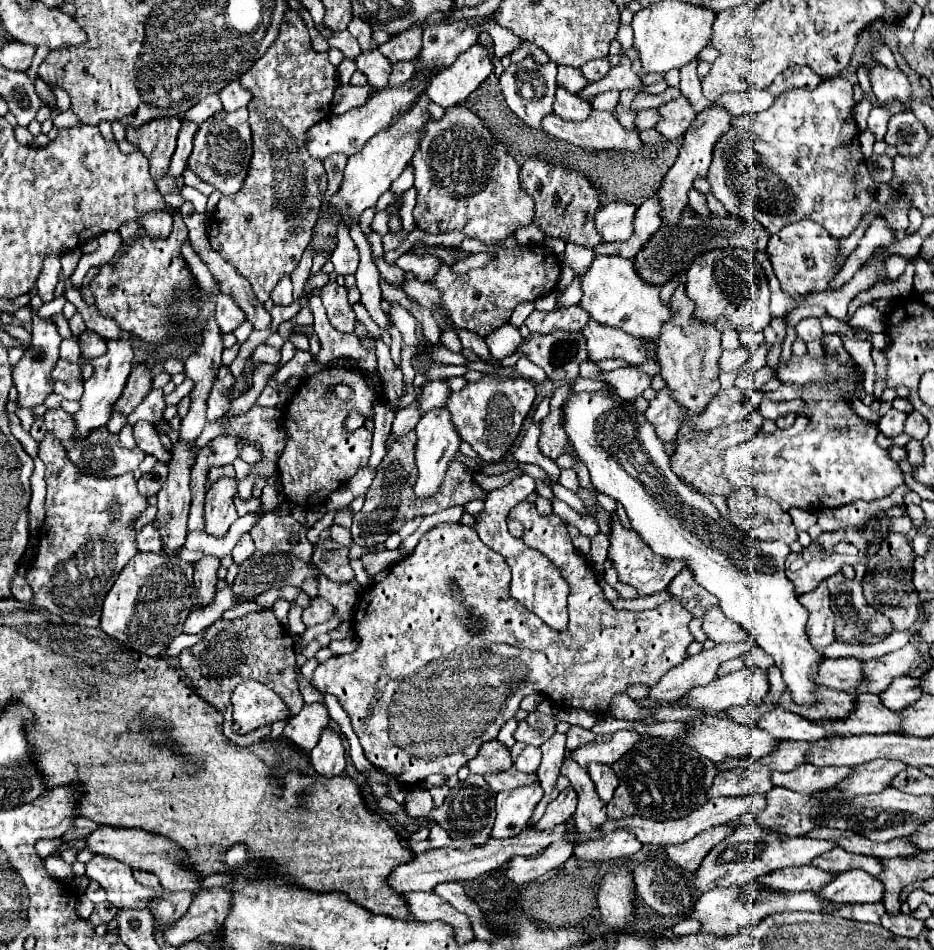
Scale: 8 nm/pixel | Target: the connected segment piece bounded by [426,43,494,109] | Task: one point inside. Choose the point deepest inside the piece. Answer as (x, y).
(451, 86)

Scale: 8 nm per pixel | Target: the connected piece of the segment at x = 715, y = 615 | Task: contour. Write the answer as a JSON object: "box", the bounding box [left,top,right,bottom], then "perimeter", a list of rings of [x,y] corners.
{"box":[702,607,748,643],"perimeter":[[[712,607],[706,611],[702,627],[704,627],[708,639],[712,639],[714,643],[736,643],[736,641],[744,641],[748,637],[744,627],[740,627],[738,623],[732,623],[720,611],[720,607]]]}

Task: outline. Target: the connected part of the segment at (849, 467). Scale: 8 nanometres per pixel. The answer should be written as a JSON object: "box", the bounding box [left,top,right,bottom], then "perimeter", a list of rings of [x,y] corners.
{"box":[724,351,904,511],"perimeter":[[[828,351],[822,353],[822,357],[790,357],[788,363],[780,361],[778,365],[770,367],[774,371],[774,377],[780,383],[786,385],[798,385],[804,387],[804,397],[800,397],[808,405],[808,413],[798,415],[796,423],[790,429],[778,429],[772,435],[758,433],[748,443],[730,447],[724,453],[724,475],[730,483],[736,483],[738,487],[754,487],[758,493],[768,495],[770,499],[776,499],[784,511],[792,507],[804,507],[804,509],[834,509],[842,505],[850,505],[854,501],[876,501],[882,497],[892,495],[892,491],[900,485],[904,485],[904,473],[898,467],[896,461],[888,455],[886,449],[882,449],[876,443],[878,427],[874,423],[864,421],[856,415],[852,409],[854,399],[862,399],[860,383],[864,381],[864,371],[856,363],[856,367],[850,367],[848,363],[842,363],[836,355],[830,355]]]}

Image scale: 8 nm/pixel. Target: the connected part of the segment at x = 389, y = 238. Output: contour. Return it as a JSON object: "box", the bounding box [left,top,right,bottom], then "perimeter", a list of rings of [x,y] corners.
{"box":[383,231,408,253],"perimeter":[[[402,231],[402,233],[390,233],[388,232],[383,238],[383,251],[387,253],[392,250],[396,250],[401,244],[404,237],[406,237],[408,233],[406,231]]]}

